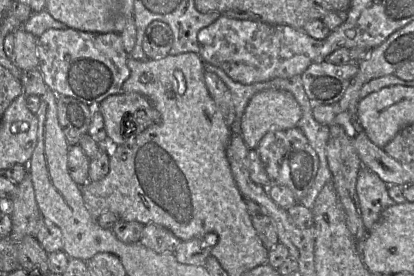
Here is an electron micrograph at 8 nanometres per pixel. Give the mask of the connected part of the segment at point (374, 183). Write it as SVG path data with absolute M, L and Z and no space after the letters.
M364 166L358 172L356 193L363 223L368 231L379 220L381 213L396 203L388 195L387 184Z

